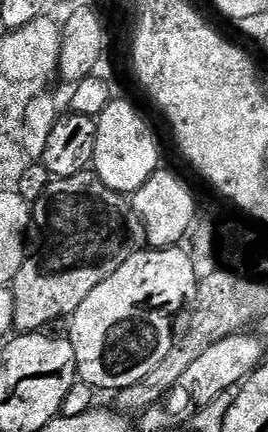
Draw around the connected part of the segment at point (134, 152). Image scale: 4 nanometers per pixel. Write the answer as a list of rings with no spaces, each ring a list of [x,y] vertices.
[[[111,100],[105,111],[101,111],[95,126],[97,143],[93,172],[105,187],[109,187],[115,193],[134,195],[154,173],[160,172],[159,141],[155,138],[150,123],[129,102]]]

